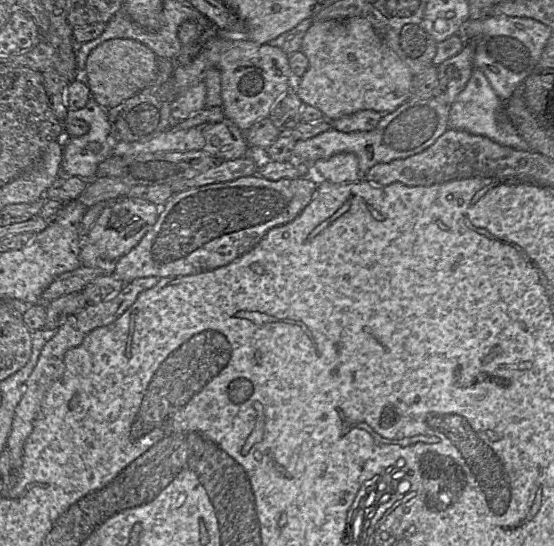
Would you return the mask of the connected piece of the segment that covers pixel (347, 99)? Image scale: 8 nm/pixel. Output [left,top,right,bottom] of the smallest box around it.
[296,18,413,120]

